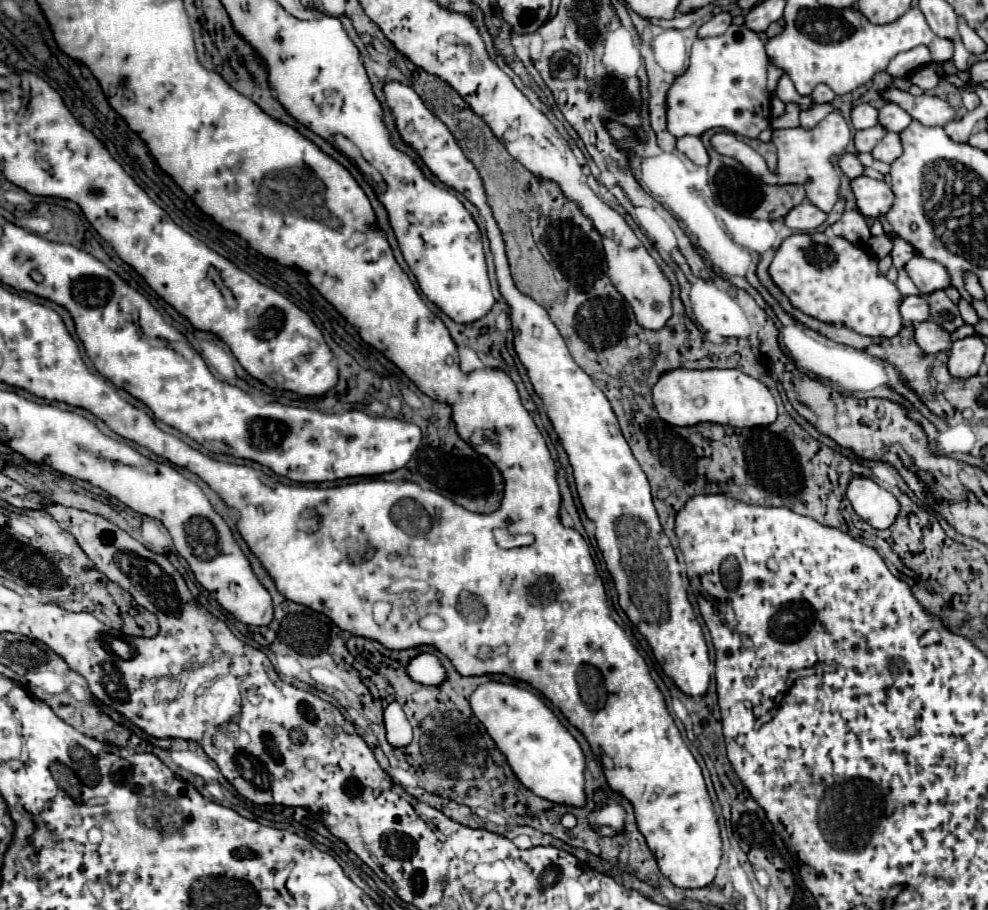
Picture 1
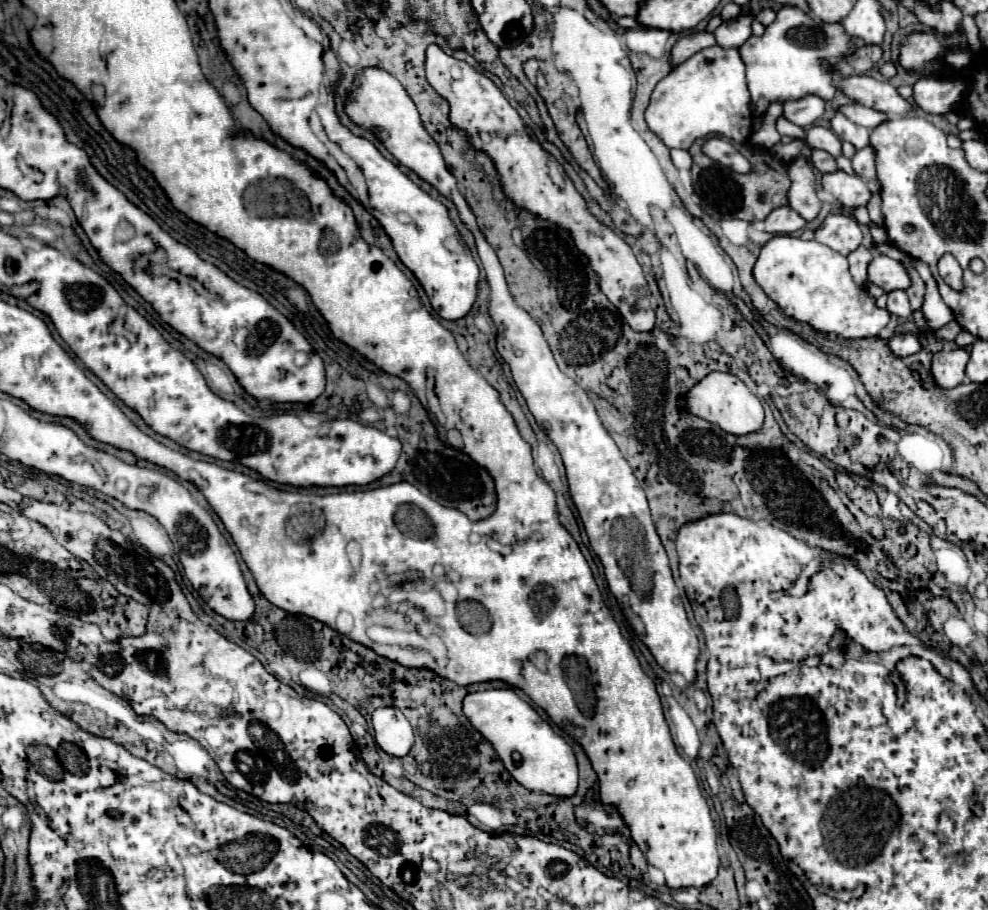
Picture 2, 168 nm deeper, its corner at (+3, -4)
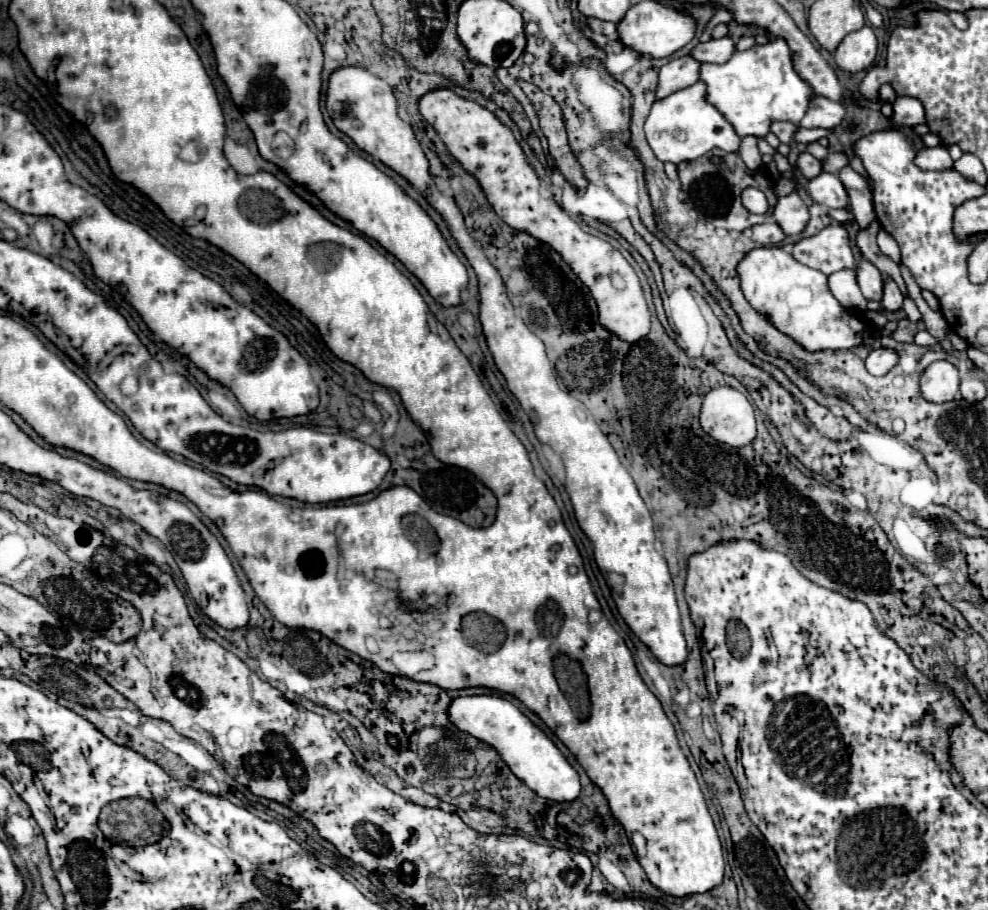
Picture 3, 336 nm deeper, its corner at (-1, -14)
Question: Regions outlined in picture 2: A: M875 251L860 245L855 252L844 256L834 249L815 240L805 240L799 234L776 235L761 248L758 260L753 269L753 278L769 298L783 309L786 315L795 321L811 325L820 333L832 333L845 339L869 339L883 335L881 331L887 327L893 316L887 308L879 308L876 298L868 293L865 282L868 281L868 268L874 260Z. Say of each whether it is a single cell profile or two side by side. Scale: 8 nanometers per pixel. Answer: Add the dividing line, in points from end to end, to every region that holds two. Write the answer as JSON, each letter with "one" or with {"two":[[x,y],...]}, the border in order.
{"A":{"two":[[847,256],[851,276],[863,286]]}}

